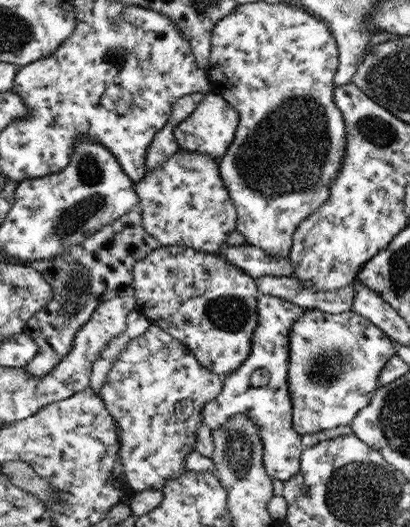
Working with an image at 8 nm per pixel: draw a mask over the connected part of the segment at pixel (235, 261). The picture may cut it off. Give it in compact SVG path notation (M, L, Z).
M224 244L217 255L224 257L226 261L242 269L253 279L260 276L291 277L293 271L291 260L287 257L268 256L264 250L253 245L244 244L228 247Z

